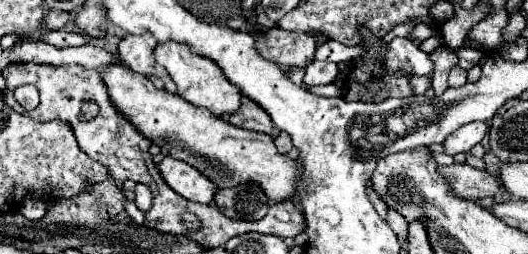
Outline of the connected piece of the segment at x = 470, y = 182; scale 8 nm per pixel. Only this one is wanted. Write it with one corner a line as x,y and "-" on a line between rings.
469,164
437,166
437,172
449,182
449,188
453,188
451,192
457,192
457,196
467,200
495,196
497,190
501,190
501,184
495,176
491,176
487,170
471,168

